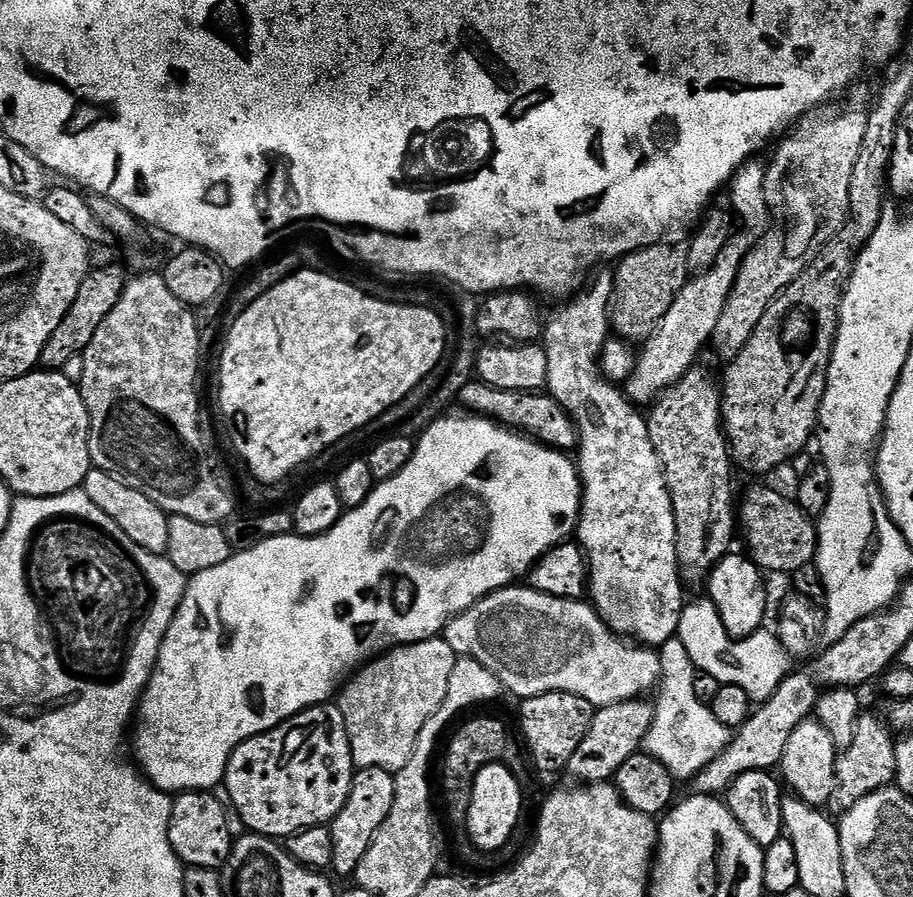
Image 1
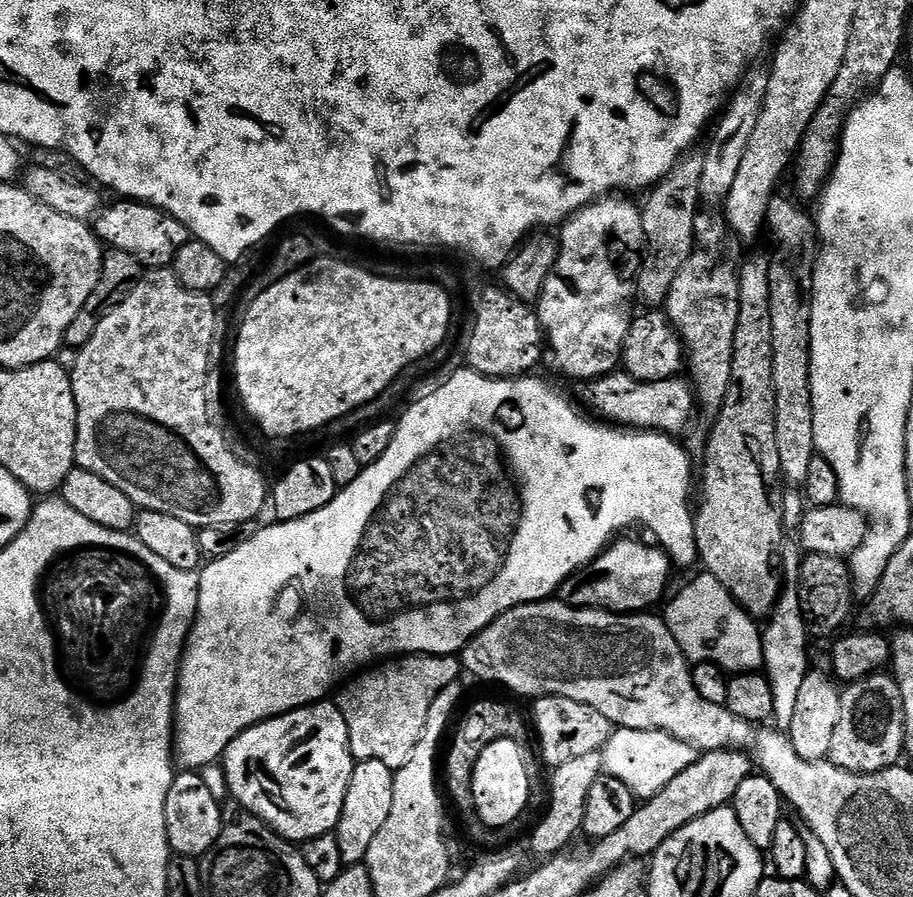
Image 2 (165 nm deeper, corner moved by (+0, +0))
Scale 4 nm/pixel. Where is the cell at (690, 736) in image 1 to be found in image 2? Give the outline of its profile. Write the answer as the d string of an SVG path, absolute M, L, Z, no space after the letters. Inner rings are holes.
M616 728L604 744L602 755L604 772L625 784L637 798L658 794L698 759L697 749L670 734L633 728Z

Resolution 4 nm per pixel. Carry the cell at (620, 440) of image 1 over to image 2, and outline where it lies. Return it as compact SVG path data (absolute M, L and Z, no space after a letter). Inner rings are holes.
M609 194L585 208L579 208L564 221L559 229L556 265L546 278L546 286L538 301L546 348L550 356L552 352L552 368L558 375L569 376L575 382L599 380L601 376L611 376L621 367L628 327L634 319L632 296L634 300L638 292L638 277L646 245L641 209L623 198L628 199L620 194Z

